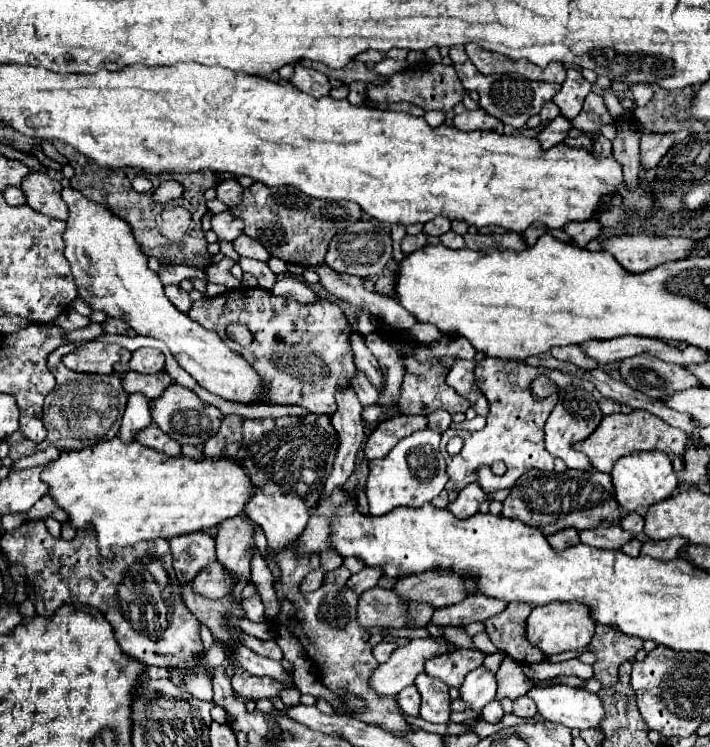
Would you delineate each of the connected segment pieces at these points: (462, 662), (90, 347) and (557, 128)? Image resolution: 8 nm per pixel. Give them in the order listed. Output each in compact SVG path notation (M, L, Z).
M457 649L453 653L443 653L435 655L435 659L427 659L425 671L449 687L459 687L463 677L483 663L483 657L485 655L477 649Z
M83 343L73 353L63 357L63 363L81 373L101 373L109 375L113 373L115 363L127 363L131 359L131 353L121 345L105 345L105 343Z
M559 115L559 117L555 117L551 123L547 123L543 131L539 131L537 141L539 141L539 145L543 147L543 151L547 151L547 149L563 143L569 129L571 129L571 123Z

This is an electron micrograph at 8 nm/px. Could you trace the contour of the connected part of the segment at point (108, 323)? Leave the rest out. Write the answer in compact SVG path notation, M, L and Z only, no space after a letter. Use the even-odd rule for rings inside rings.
M107 317L103 323L101 323L103 331L105 333L121 333L121 335L135 335L135 331L131 327L127 327L127 323L119 321L119 319L111 319Z

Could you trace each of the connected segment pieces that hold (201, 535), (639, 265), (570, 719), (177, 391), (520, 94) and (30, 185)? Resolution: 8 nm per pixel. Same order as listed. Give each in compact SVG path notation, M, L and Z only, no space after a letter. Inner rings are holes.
M205 531L179 535L169 543L173 553L173 569L181 583L189 583L201 569L205 569L217 559L215 541Z
M619 235L601 241L603 251L611 253L629 273L643 273L661 263L677 261L689 255L693 239L657 237L657 235Z
M569 685L531 687L527 697L535 701L545 721L561 723L569 729L597 727L605 715L599 695Z
M171 383L171 387L167 387L167 391L163 391L163 395L159 395L159 399L151 399L151 415L163 433L171 435L179 443L191 443L197 449L201 449L203 443L211 435L217 433L219 423L223 419L223 415L217 407L203 403L191 389L187 389L179 383ZM171 421L173 421L173 427L171 427Z
M465 61L461 65L453 65L457 71L457 77L465 85L465 89L475 89L479 93L479 105L499 121L511 127L525 127L527 119L537 115L561 87L557 83L545 83L545 81L529 81L525 77L511 77L511 75L483 75L475 69L471 61Z
M29 171L23 179L23 195L27 205L53 219L67 219L67 205L61 201L61 183L51 179L45 171Z

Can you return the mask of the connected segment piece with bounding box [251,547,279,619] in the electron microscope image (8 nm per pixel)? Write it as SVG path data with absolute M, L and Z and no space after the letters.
M253 547L253 559L251 559L251 583L257 585L261 601L265 603L265 617L271 619L279 613L279 601L273 591L273 575L269 565L265 563L263 555L257 547Z

